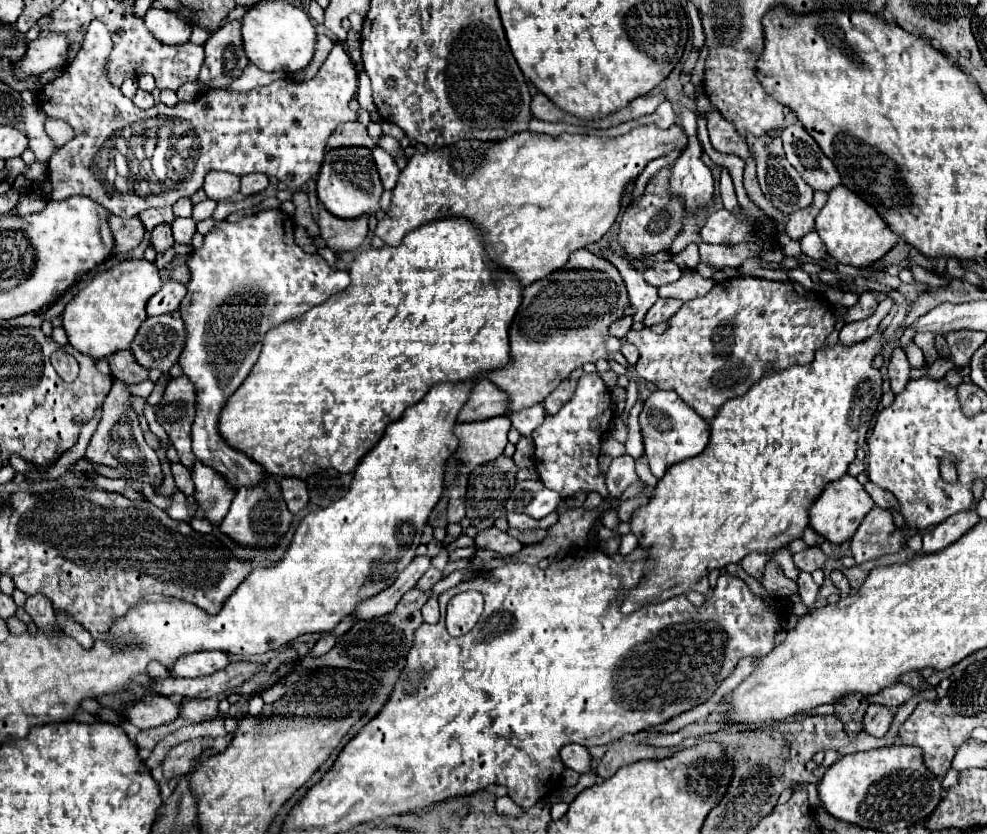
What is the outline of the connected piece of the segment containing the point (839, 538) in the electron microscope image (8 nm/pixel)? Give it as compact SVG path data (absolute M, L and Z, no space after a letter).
M845 474L843 478L829 482L827 488L823 490L823 494L811 504L809 508L809 526L821 534L823 538L827 538L829 542L841 544L851 540L851 536L855 534L855 530L859 528L861 520L865 518L865 514L875 506L875 502L871 500L871 496L865 492L865 488L849 474Z

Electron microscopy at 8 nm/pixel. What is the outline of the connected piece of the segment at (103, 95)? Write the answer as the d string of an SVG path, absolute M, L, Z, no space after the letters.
M93 20L75 60L71 60L61 74L39 92L39 106L43 112L49 118L67 122L75 132L73 140L61 146L49 160L49 200L65 200L83 194L105 206L111 214L131 218L149 208L173 206L179 198L193 196L203 186L203 178L209 170L225 170L237 176L263 172L279 178L289 188L299 188L319 172L329 134L339 124L357 120L357 112L351 112L347 106L357 92L357 70L341 44L335 44L317 76L307 82L275 80L249 92L211 90L207 92L207 100L201 98L189 104L179 102L175 106L159 102L151 110L137 108L133 100L121 94L119 86L109 84L109 78L105 76L105 60L109 60L111 50L113 42L109 28L105 28L101 20Z

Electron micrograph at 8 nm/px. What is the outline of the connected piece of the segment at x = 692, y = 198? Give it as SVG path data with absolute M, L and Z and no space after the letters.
M683 110L680 113L681 123L688 136L688 145L681 156L671 164L671 196L683 200L683 220L681 220L681 232L677 234L677 238L671 244L671 254L679 254L681 250L685 250L689 244L699 244L699 216L705 212L705 208L709 206L711 198L713 198L713 178L711 178L711 170L703 164L701 160L701 146L697 140L697 115L690 110Z

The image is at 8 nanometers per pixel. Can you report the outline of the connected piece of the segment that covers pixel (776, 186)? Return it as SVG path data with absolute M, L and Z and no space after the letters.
M763 136L759 140L753 140L751 148L753 148L753 156L755 156L755 166L757 166L757 180L761 184L765 198L775 208L791 214L791 212L797 212L811 204L813 188L809 188L809 184L799 176L799 172L787 162L781 140L777 136Z

